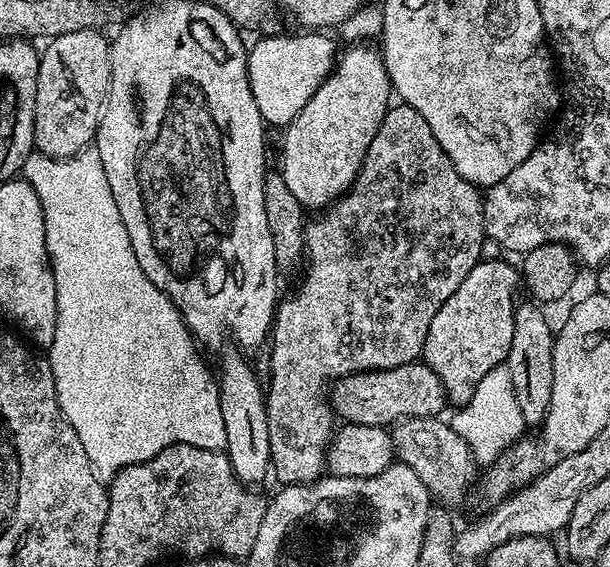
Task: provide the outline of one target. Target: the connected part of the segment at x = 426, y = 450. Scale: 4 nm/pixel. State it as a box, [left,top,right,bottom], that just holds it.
[390,417,477,506]

